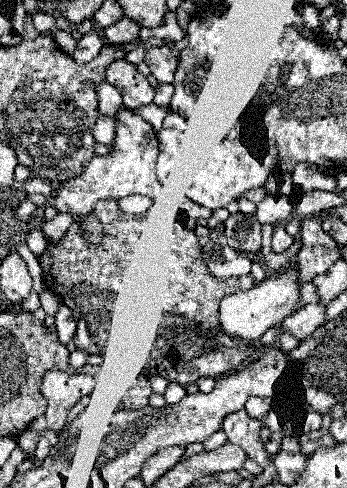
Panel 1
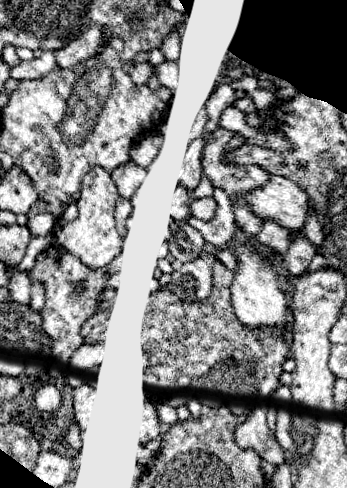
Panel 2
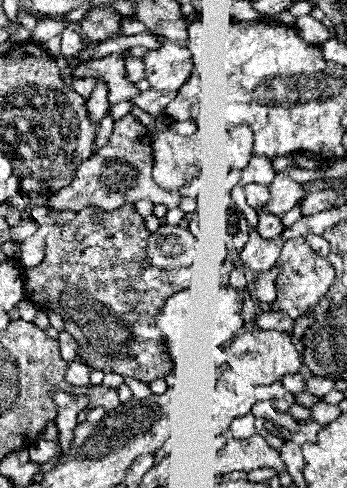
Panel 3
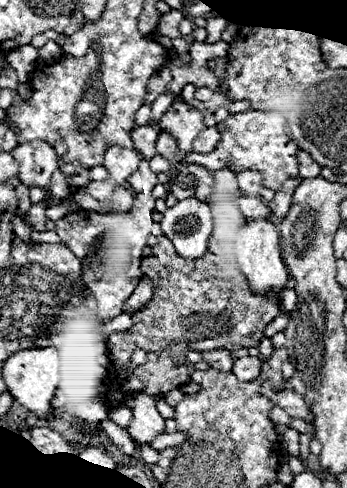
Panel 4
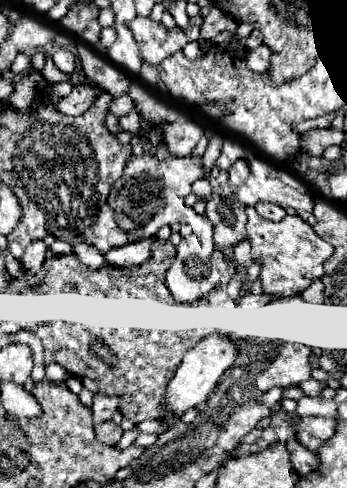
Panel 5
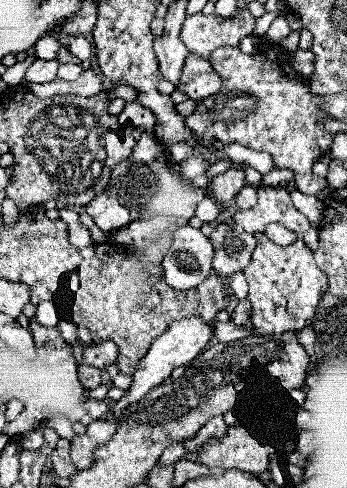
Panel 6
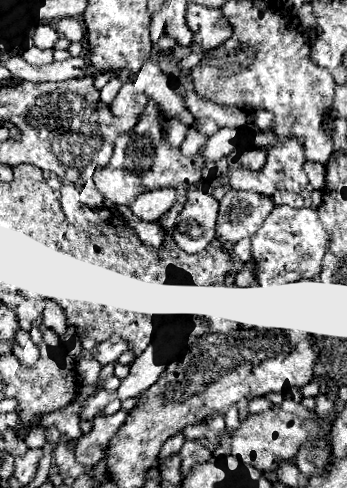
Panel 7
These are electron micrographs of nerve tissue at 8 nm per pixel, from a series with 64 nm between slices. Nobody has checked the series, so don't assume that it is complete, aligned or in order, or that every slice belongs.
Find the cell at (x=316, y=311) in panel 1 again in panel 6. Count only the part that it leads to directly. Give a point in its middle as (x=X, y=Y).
(x=227, y=332)

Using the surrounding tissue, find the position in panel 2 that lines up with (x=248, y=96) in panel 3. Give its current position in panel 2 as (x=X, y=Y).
(x=68, y=157)

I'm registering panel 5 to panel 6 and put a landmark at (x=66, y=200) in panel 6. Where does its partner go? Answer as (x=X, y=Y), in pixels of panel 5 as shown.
(x=64, y=233)

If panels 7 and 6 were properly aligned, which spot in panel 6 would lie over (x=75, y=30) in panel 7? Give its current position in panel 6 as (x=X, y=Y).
(x=81, y=46)

